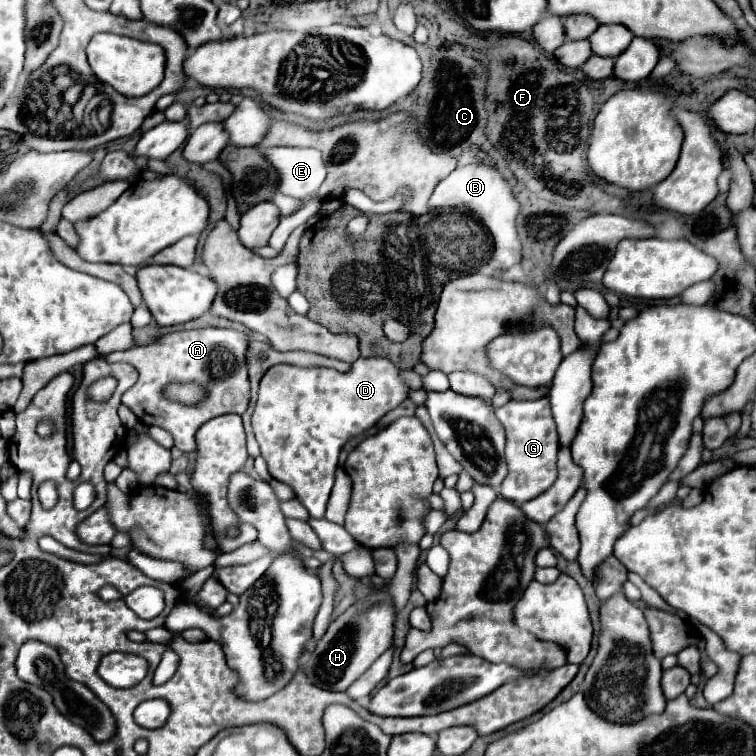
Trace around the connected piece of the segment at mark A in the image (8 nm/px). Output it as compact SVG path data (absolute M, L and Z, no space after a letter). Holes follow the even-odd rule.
M198 328L172 332L156 338L150 344L136 346L124 352L112 352L108 362L128 362L138 370L138 382L124 392L122 402L138 416L144 426L160 426L174 438L174 446L182 452L196 452L196 430L220 414L244 414L250 402L250 380L246 368L248 336L240 330ZM170 382L198 382L206 390L206 398L198 404L182 404L164 396L164 386Z

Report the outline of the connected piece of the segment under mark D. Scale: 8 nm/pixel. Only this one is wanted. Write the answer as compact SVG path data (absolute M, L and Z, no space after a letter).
M376 356L358 358L348 372L338 372L331 368L296 368L288 364L274 366L260 382L258 402L252 414L252 428L272 478L288 484L312 518L324 518L342 446L348 442L348 438L372 428L386 412L396 408L408 396L408 392L410 386L400 378L400 368L390 360Z

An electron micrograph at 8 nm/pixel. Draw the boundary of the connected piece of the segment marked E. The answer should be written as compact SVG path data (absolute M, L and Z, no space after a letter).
M266 148L276 172L280 172L280 192L294 198L312 196L326 180L326 166L318 150L312 148Z

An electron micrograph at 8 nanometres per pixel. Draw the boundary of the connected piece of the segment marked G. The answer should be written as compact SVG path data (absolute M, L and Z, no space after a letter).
M548 398L510 400L508 404L496 410L496 416L506 430L506 462L508 462L508 476L500 484L500 494L506 500L522 504L546 492L558 478L556 454L560 450L560 444L556 424L552 420Z

